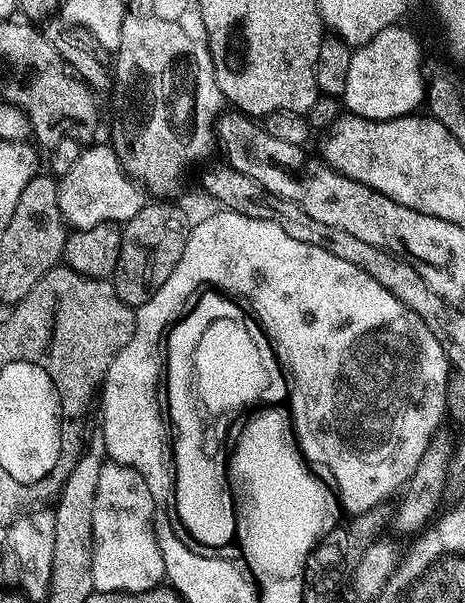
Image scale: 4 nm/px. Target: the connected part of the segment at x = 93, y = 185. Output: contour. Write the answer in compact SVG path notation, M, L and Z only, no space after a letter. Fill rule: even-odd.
M108 143L96 144L89 146L94 148L86 147L71 170L57 180L61 217L73 230L100 224L124 225L147 203L146 197L141 197L142 189L129 179L112 147Z

